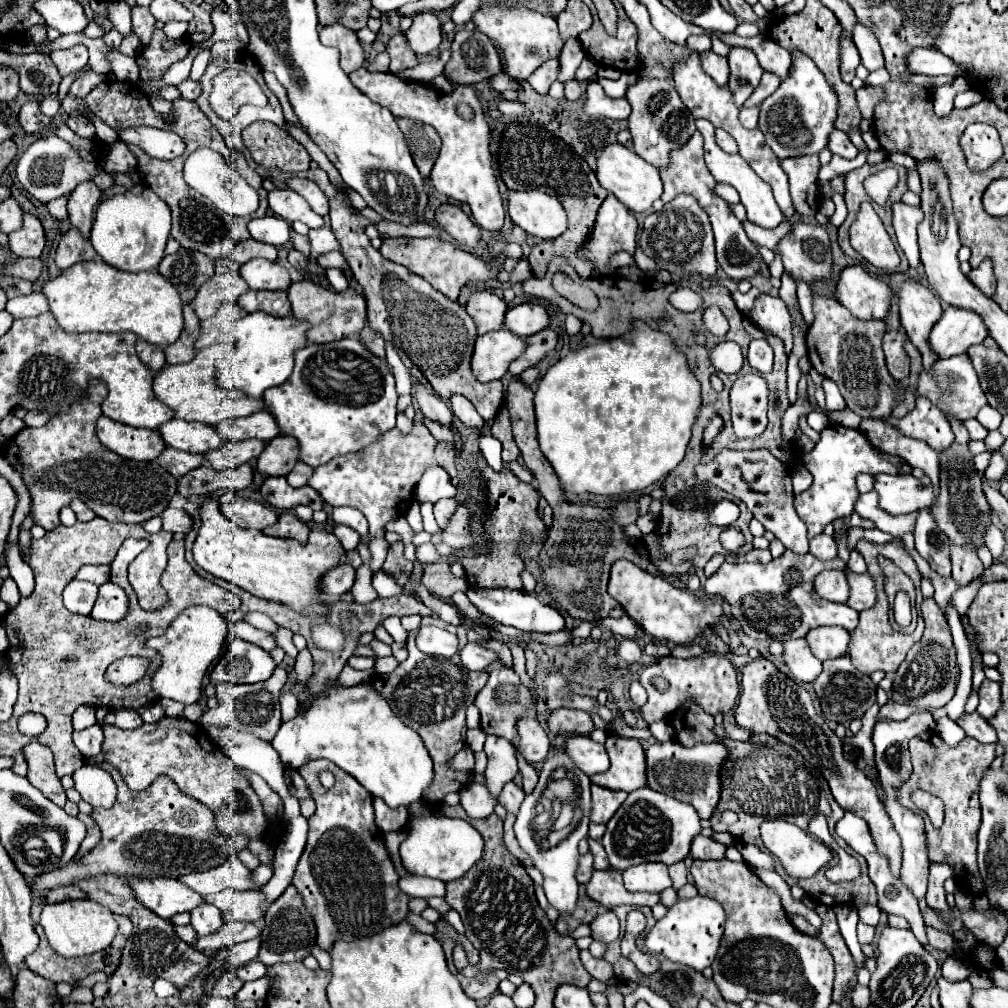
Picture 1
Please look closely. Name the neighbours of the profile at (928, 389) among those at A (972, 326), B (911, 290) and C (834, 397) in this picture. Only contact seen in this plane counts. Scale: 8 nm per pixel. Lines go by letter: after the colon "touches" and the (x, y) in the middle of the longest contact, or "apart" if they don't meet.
A: touches (952, 355)
B: touches (932, 368)
C: apart

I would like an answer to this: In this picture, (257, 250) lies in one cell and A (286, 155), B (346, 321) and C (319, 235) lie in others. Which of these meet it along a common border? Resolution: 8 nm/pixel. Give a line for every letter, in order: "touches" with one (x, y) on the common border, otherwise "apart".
A: apart
B: apart
C: apart

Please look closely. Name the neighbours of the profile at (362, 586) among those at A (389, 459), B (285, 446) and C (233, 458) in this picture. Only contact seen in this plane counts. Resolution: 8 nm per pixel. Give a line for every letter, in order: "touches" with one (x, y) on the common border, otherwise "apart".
A: touches (370, 559)
B: apart
C: apart

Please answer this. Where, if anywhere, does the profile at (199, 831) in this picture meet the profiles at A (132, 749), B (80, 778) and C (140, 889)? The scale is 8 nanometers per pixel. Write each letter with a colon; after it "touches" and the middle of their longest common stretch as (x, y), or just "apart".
A: touches (177, 787)
B: touches (115, 785)
C: touches (152, 877)

